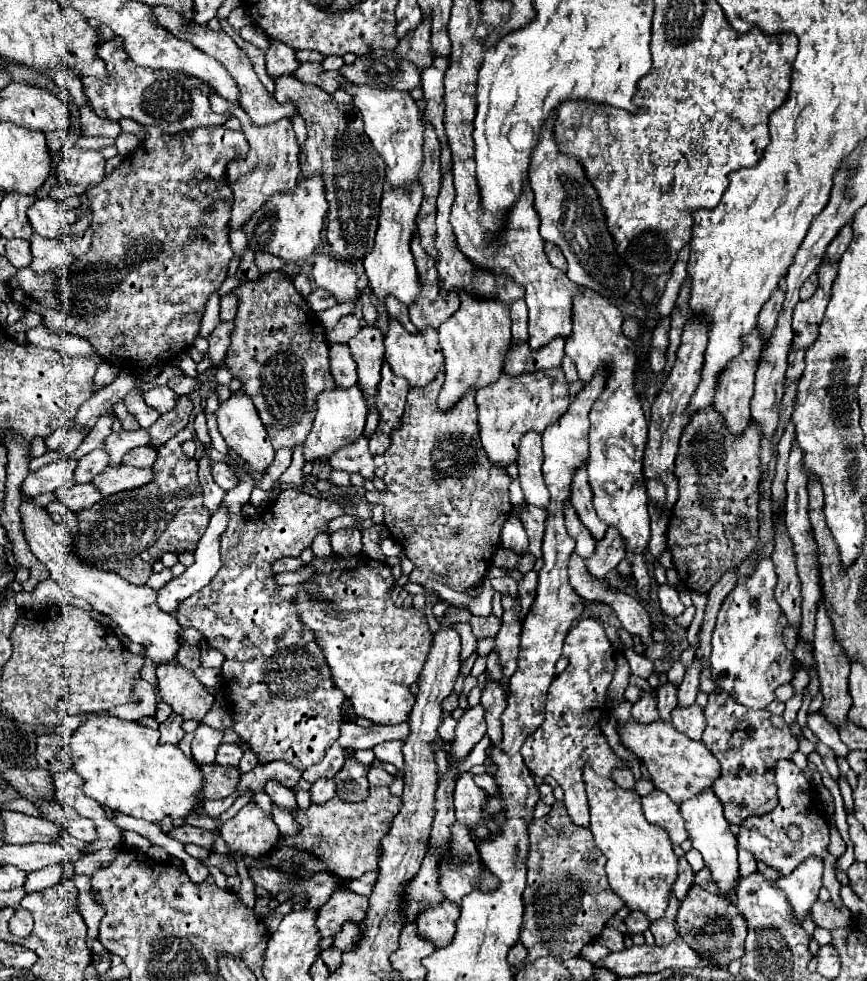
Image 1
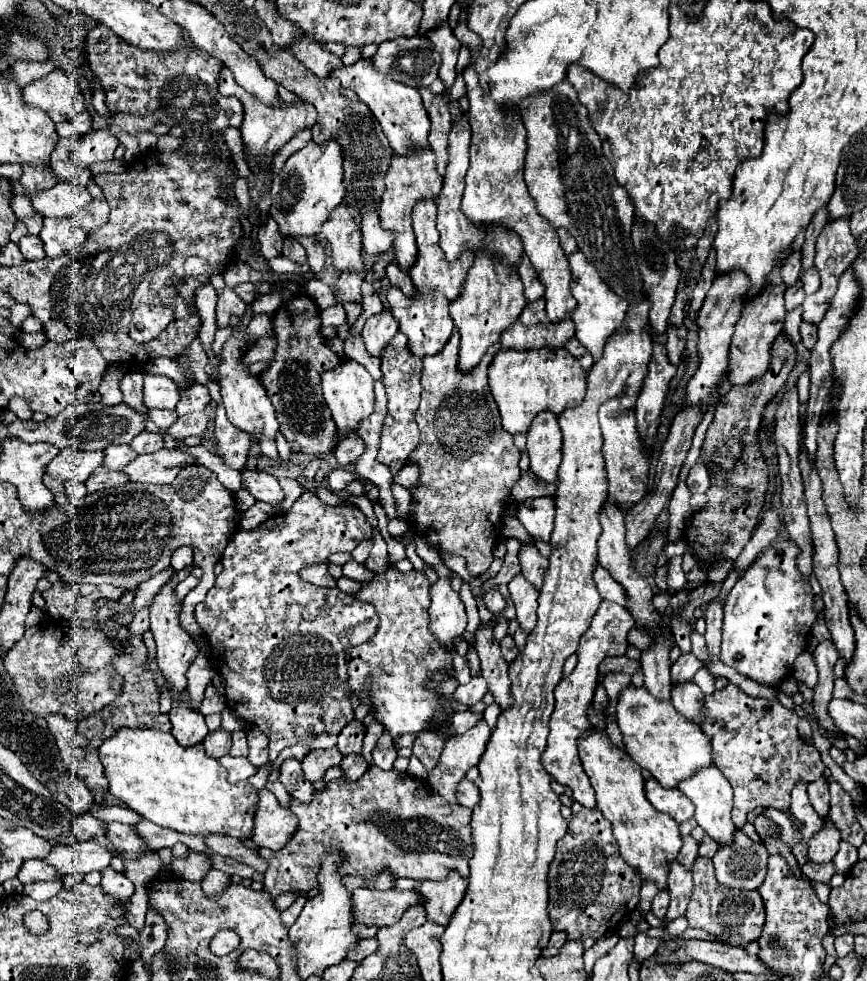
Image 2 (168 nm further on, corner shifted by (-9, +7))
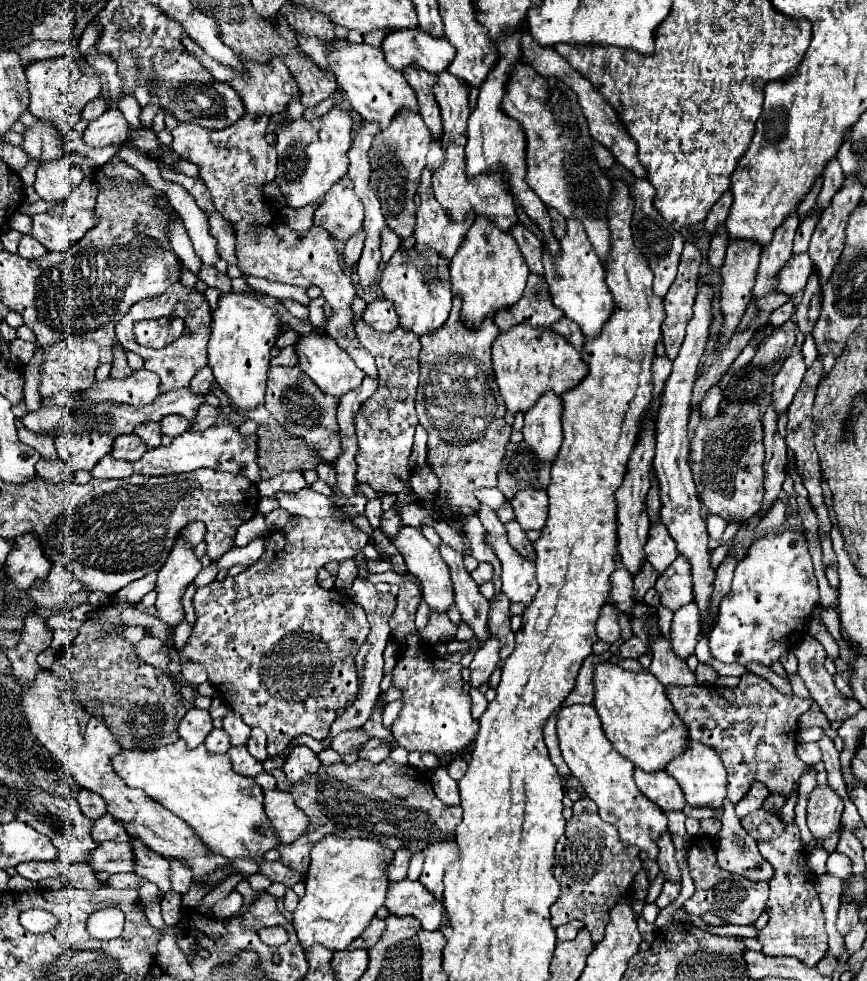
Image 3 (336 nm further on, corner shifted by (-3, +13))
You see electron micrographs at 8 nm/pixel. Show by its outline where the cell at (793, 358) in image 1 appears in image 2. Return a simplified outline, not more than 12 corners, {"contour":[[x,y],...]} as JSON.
{"contour":[[801,324],[801,342],[811,350],[817,342],[817,326]]}

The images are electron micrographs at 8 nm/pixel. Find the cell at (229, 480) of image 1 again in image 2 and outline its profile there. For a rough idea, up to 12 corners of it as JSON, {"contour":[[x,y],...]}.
{"contour":[[241,470],[241,486],[255,500],[277,504],[285,498],[277,478]]}

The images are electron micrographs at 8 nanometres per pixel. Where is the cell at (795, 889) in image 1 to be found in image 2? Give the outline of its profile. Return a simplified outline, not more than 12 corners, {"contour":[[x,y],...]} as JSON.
{"contour":[[831,824],[809,840],[807,860],[827,864],[839,850],[839,830]]}

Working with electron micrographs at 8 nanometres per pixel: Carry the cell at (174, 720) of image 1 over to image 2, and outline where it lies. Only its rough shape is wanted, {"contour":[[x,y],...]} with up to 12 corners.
{"contour":[[169,712],[171,734],[181,746],[199,744],[209,732],[201,712]]}

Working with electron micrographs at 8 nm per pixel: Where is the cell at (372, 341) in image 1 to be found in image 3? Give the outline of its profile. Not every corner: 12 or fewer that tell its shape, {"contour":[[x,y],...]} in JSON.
{"contour":[[385,298],[367,304],[363,320],[377,332],[393,332],[399,316]]}

